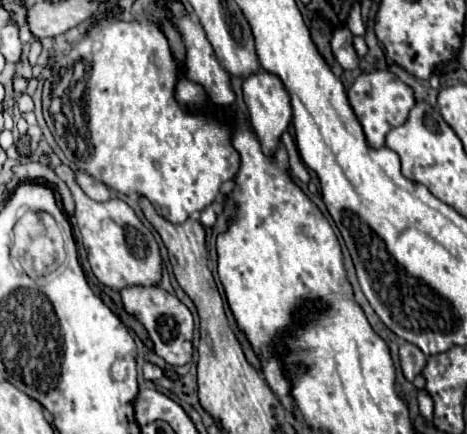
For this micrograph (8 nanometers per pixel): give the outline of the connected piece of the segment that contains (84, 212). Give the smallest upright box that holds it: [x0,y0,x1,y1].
[55,164,161,292]

